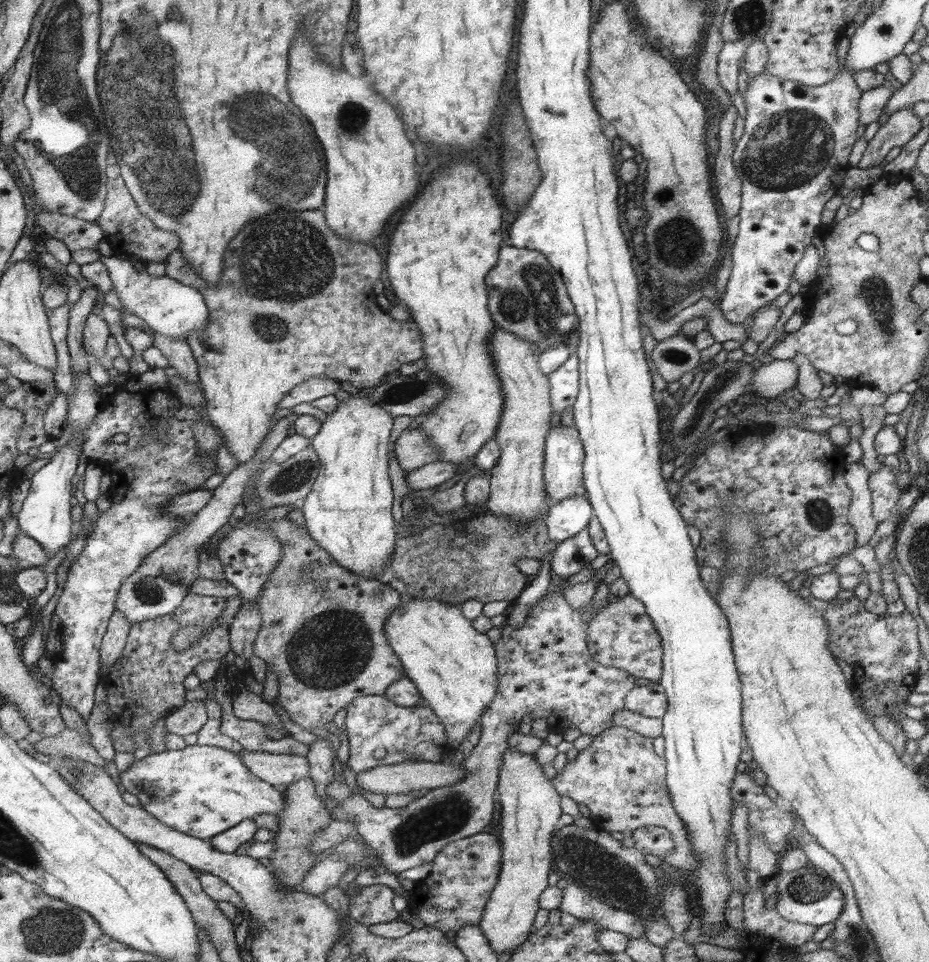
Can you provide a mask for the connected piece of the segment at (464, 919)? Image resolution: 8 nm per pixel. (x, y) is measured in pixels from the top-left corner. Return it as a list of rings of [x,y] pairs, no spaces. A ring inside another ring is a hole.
[[[482,831],[477,835],[449,843],[434,858],[430,874],[424,880],[415,882],[414,889],[410,892],[409,910],[422,920],[424,926],[438,928],[443,933],[455,933],[462,926],[476,926],[481,923],[482,913],[485,912],[486,904],[491,898],[490,894],[497,887],[501,868],[501,843],[494,834]]]

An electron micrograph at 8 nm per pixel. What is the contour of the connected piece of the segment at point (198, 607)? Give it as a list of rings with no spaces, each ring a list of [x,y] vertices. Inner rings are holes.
[[[189,593],[173,614],[131,624],[127,644],[122,656],[111,664],[104,683],[107,686],[107,707],[111,722],[111,735],[116,751],[134,752],[132,737],[138,728],[149,728],[148,740],[151,753],[166,750],[165,734],[169,731],[163,720],[184,704],[186,688],[182,680],[194,672],[194,668],[207,660],[223,661],[231,651],[230,624],[217,623],[227,600],[215,596]],[[187,626],[209,626],[206,638],[194,642],[190,648],[177,651],[172,644],[173,635]]]

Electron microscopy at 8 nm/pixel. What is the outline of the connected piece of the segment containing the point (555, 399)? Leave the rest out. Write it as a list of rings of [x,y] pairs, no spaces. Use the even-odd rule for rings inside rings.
[[[570,357],[558,370],[548,375],[550,383],[550,402],[552,410],[564,412],[577,400],[579,386],[579,358]]]

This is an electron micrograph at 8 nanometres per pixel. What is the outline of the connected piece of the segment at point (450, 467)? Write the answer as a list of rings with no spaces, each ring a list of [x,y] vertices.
[[[438,461],[411,470],[409,474],[405,474],[405,480],[412,490],[426,490],[450,481],[455,474],[457,466],[454,463]]]

